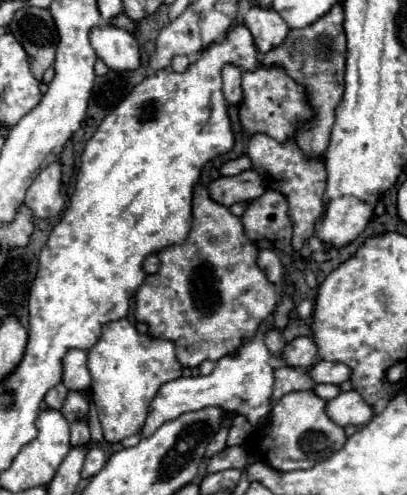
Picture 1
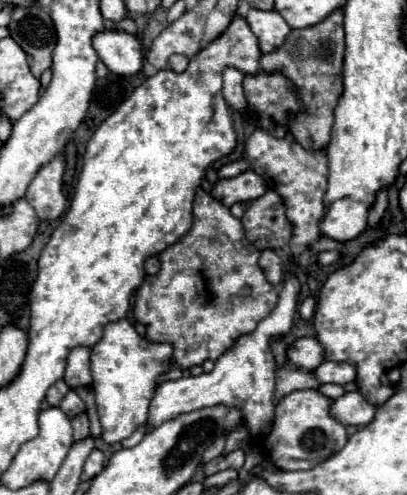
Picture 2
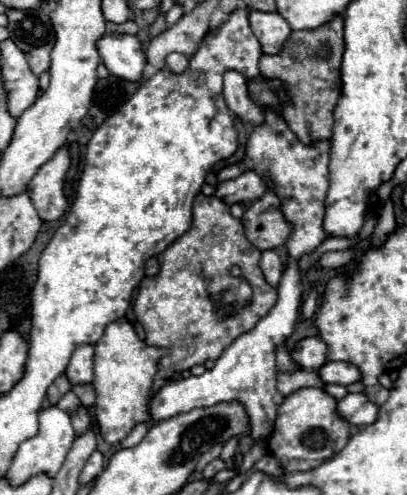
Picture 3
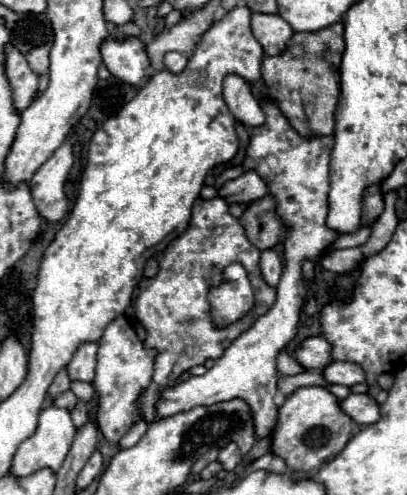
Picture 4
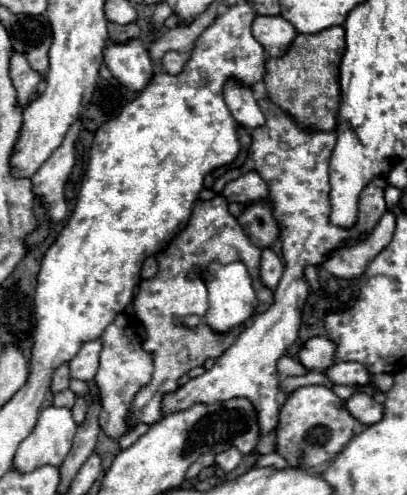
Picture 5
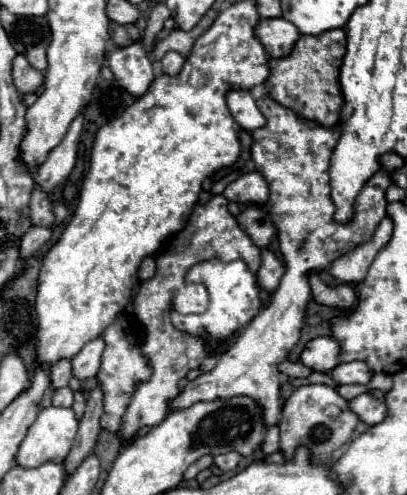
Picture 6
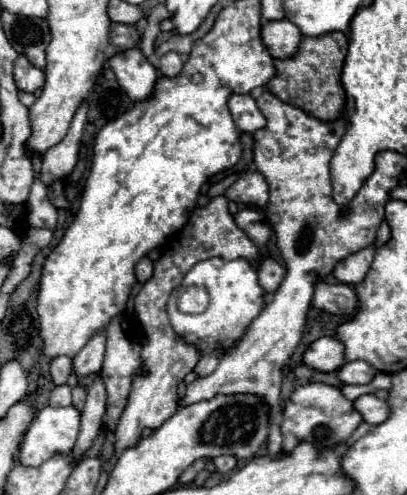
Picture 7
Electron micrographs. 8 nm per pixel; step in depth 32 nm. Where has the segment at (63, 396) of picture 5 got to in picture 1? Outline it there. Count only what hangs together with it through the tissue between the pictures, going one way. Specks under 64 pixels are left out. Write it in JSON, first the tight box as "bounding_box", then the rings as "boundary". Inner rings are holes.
{"bounding_box":[62,392,90,422],"boundary":[[[68,392],[68,398],[64,402],[62,412],[64,412],[64,418],[68,422],[76,422],[80,418],[88,418],[90,402],[82,394],[78,394],[78,392]]]}

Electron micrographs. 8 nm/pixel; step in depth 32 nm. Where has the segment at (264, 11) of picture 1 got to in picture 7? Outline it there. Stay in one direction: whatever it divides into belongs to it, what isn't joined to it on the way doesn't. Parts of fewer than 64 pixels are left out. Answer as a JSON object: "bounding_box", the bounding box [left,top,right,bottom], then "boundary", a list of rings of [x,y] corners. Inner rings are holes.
{"bounding_box":[260,20,302,58],"boundary":[[[272,20],[262,24],[260,38],[272,58],[290,58],[302,40],[302,32],[290,20]]]}

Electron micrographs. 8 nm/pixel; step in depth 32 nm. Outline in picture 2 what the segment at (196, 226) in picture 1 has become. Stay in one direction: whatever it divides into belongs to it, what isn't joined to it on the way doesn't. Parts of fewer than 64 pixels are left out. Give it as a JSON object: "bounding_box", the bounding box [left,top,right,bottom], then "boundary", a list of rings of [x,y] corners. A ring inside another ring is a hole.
{"bounding_box":[134,188,278,368],"boundary":[[[198,188],[194,196],[194,224],[190,232],[178,244],[172,244],[160,252],[158,258],[158,274],[144,278],[136,292],[134,316],[146,326],[148,340],[168,342],[174,346],[174,362],[180,368],[192,368],[204,360],[216,362],[224,352],[228,352],[228,348],[232,348],[232,344],[236,344],[240,336],[254,332],[256,324],[264,320],[264,316],[268,316],[278,302],[276,288],[270,286],[258,266],[260,250],[248,244],[240,220],[202,188]],[[242,288],[250,288],[250,294],[242,294]]]}

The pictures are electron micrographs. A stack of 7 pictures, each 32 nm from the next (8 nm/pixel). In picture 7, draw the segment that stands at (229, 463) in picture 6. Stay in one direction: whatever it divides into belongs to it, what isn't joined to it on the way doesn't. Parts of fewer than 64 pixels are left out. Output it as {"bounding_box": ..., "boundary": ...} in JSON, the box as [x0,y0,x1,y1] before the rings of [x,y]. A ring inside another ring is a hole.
{"bounding_box":[212,456,238,476],"boundary":[[[218,456],[218,458],[216,458],[216,460],[212,460],[212,462],[214,462],[216,470],[224,476],[224,474],[228,474],[230,470],[234,470],[234,468],[236,468],[238,458],[236,458],[236,456]]]}

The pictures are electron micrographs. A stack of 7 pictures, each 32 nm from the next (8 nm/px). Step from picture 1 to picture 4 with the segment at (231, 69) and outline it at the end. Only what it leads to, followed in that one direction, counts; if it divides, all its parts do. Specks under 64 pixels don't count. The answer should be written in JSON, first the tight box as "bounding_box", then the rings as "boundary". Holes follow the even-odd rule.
{"bounding_box":[224,74,264,126],"boundary":[[[228,74],[224,78],[224,100],[230,112],[246,126],[264,124],[264,112],[258,100],[250,92],[250,84],[236,74]]]}

